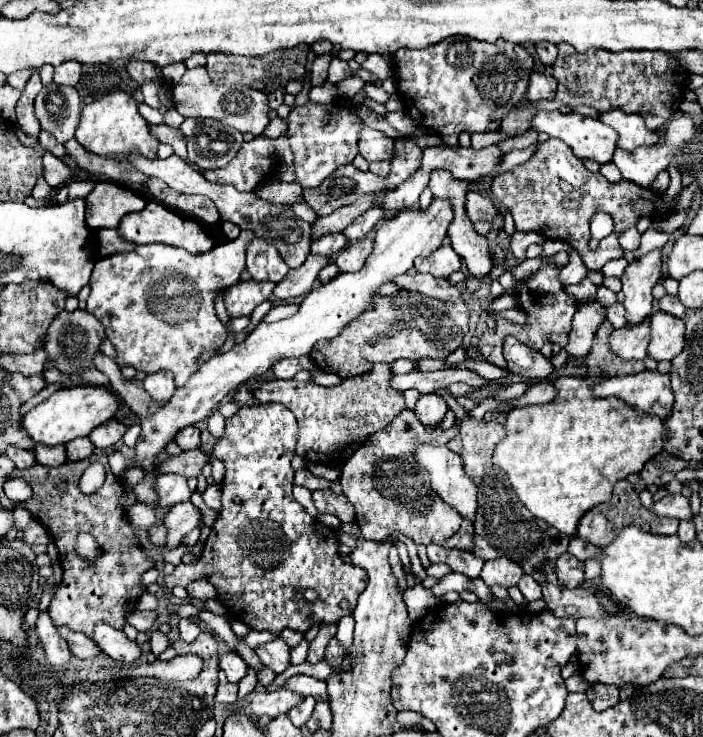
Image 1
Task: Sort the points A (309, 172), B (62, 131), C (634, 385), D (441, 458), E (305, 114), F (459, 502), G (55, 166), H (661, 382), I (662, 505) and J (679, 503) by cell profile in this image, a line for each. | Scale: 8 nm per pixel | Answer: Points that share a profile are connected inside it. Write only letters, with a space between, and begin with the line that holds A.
A E
B
C H
D F
G
I J

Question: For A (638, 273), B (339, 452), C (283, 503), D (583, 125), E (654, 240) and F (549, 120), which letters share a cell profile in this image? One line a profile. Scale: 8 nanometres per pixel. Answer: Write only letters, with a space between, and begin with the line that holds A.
A
B
C
D F
E

